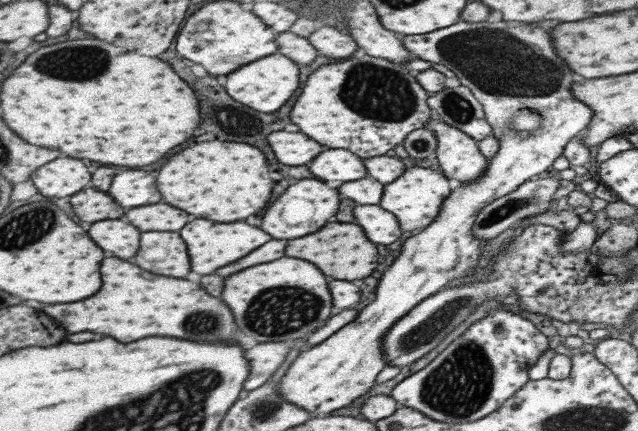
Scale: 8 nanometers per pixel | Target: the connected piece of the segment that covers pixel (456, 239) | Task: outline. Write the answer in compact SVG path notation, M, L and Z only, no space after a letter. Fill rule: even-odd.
M461 20L451 27L429 34L402 36L402 39L415 58L445 65L455 73L461 84L473 90L475 97L483 104L487 120L489 120L494 136L499 140L501 147L495 157L489 158L487 173L481 179L477 179L473 183L460 183L461 186L453 190L452 195L445 199L441 214L437 215L435 222L404 241L400 255L379 279L375 299L370 299L369 302L360 306L357 318L351 320L351 323L345 324L345 327L329 340L325 340L323 344L300 353L279 381L279 392L288 401L305 408L313 415L327 415L331 411L349 407L349 405L353 405L353 401L367 395L375 387L377 377L390 366L386 353L383 351L384 340L391 331L391 327L425 299L447 288L447 285L451 281L455 281L455 278L475 275L482 253L481 249L487 241L487 239L479 241L479 237L473 235L473 227L475 227L475 221L481 211L495 200L513 193L523 183L533 179L533 175L545 173L545 169L553 163L553 159L557 159L564 153L563 147L569 143L569 139L575 137L577 131L587 127L589 119L593 118L593 110L585 102L577 100L569 90L573 83L573 73L563 63L563 59L555 55L549 33L537 25L531 27L531 25L523 23L523 25L513 27L507 21L493 24L489 21L469 23ZM525 111L545 119L545 121L541 121L541 129L517 131L515 117L519 113L525 115Z

